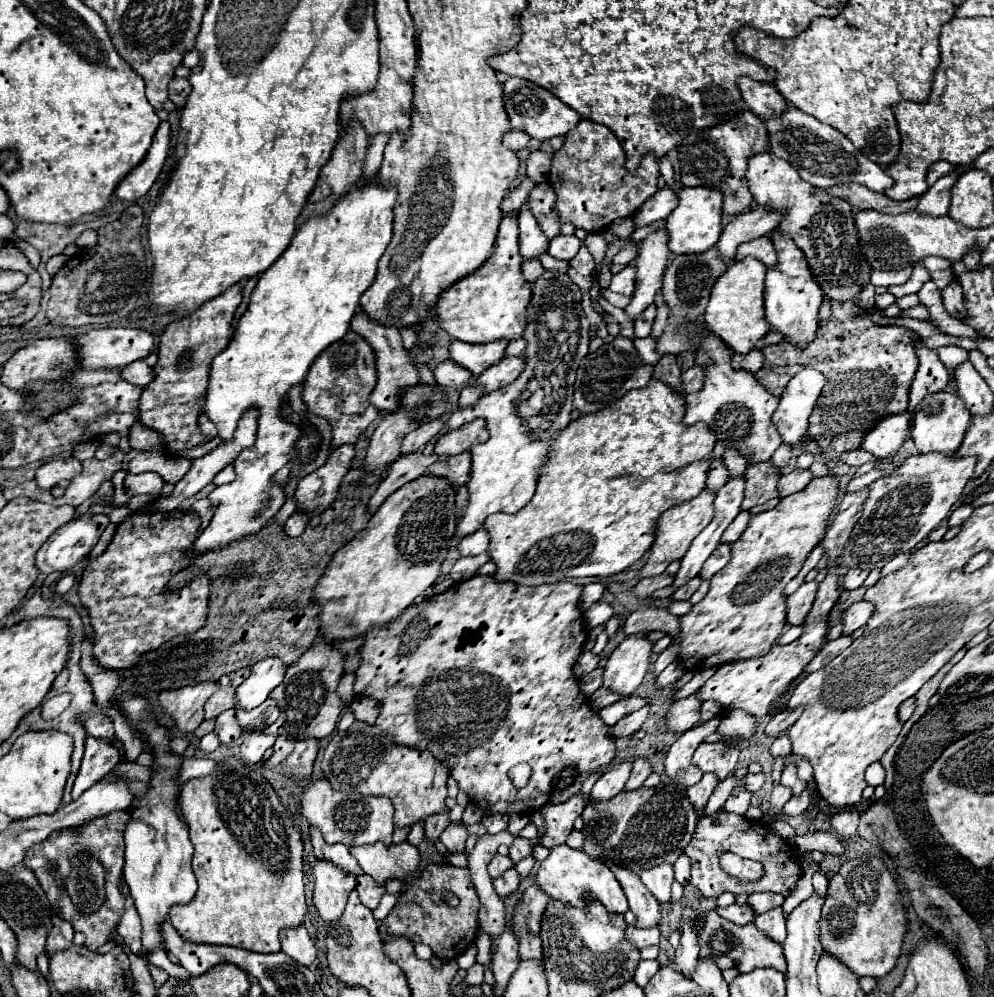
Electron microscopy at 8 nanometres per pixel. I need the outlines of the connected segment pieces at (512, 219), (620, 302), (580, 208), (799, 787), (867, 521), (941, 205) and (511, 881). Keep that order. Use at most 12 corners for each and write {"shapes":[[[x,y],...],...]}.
{"shapes":[[[518,215],[494,253],[440,293],[436,319],[458,341],[520,339],[532,285]],[[602,289],[606,301],[620,309],[630,303],[628,295],[618,295],[609,289]],[[580,121],[554,153],[562,223],[588,233],[656,193],[658,159],[634,173],[616,135]],[[786,763],[782,769],[782,785],[800,795],[806,787],[796,777],[796,765]],[[918,453],[870,485],[844,567],[882,569],[950,515],[976,457]],[[966,167],[940,177],[918,201],[918,211],[946,215],[950,189]],[[516,869],[494,881],[500,899],[518,889]]]}

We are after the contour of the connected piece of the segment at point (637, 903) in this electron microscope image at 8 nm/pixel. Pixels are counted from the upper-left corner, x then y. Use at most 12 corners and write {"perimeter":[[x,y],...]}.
{"perimeter":[[604,863],[622,885],[638,927],[660,923],[660,905],[640,877],[624,867]]}

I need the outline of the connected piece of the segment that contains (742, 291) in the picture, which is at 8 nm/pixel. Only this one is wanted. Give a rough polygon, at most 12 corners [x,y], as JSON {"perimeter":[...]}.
{"perimeter":[[730,265],[712,287],[704,321],[736,353],[770,331],[766,265]]}

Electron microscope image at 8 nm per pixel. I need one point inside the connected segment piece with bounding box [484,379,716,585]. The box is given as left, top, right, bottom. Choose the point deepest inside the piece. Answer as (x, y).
(610, 475)

